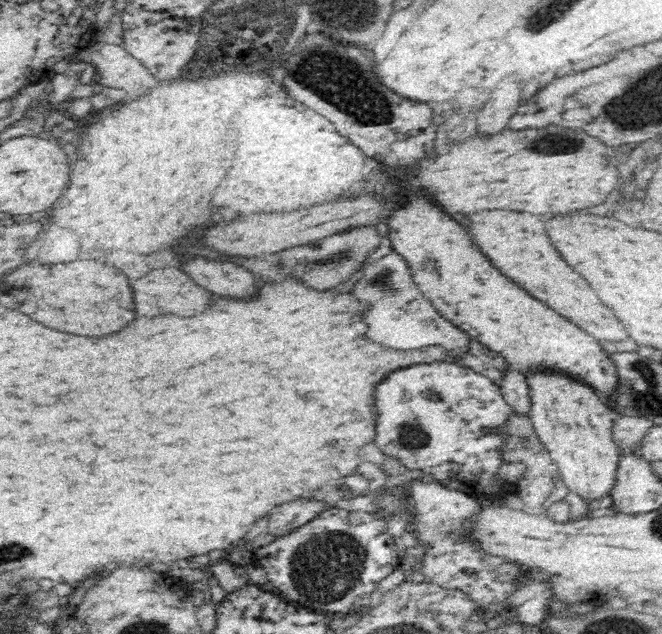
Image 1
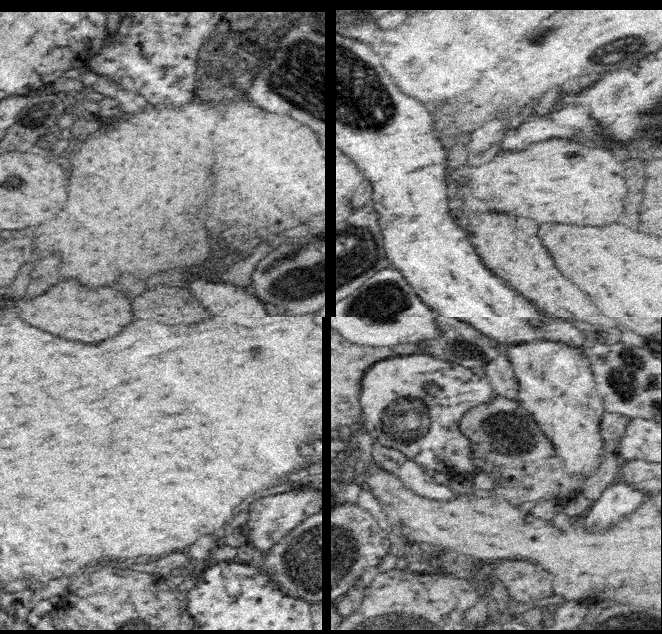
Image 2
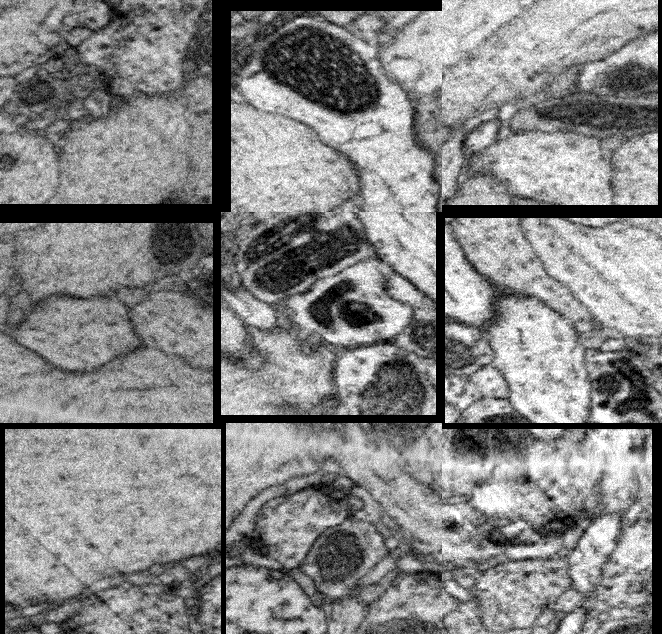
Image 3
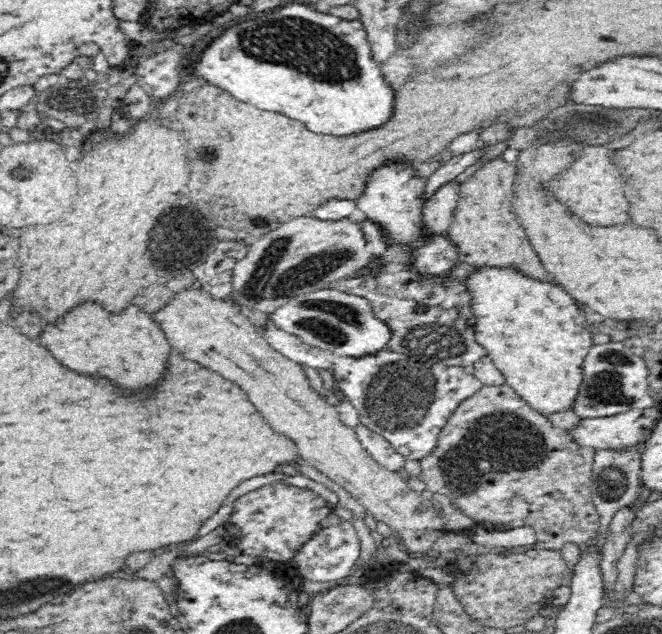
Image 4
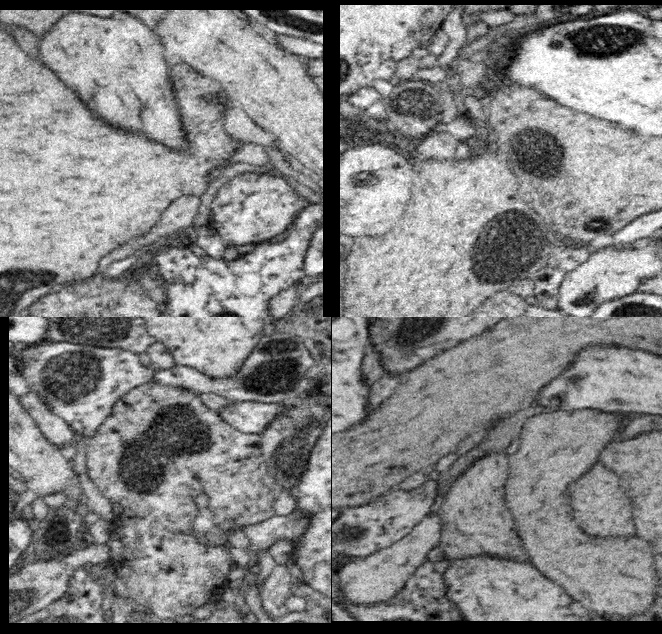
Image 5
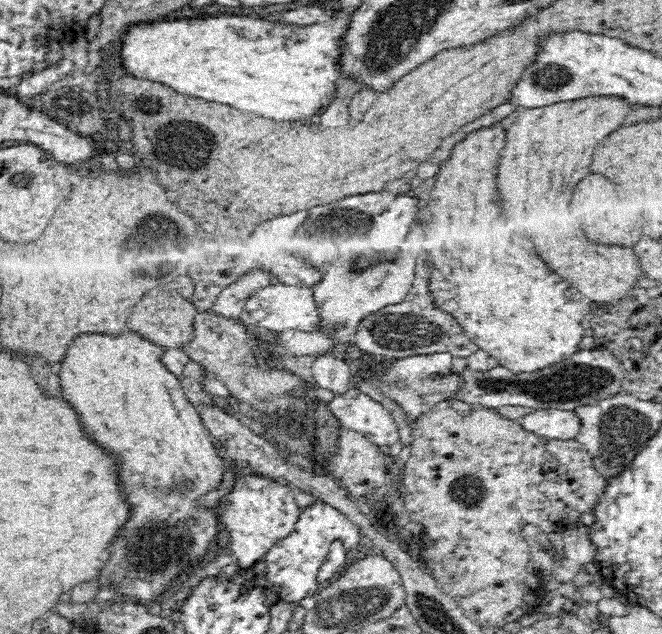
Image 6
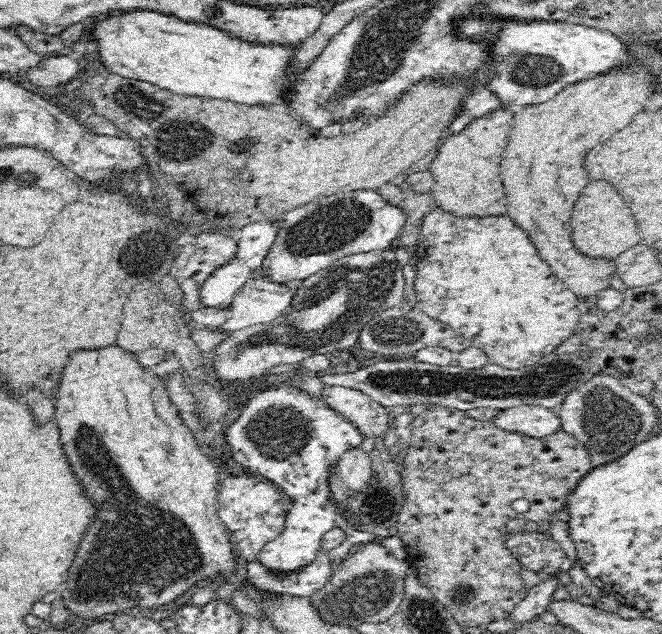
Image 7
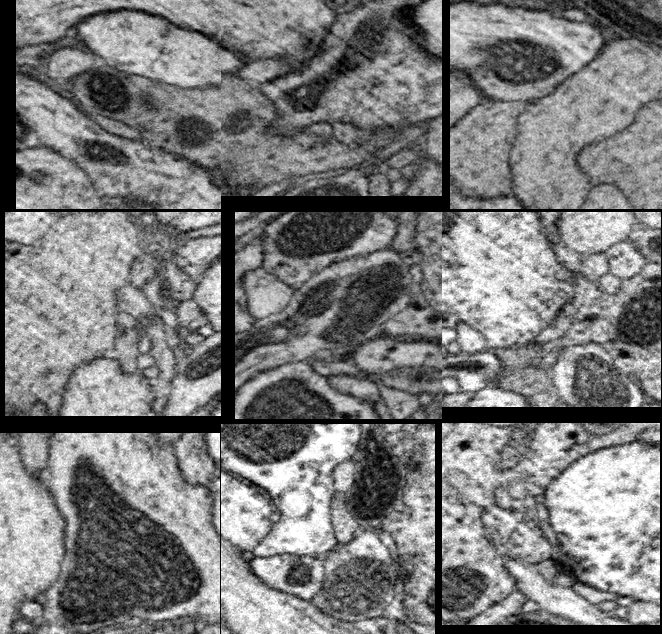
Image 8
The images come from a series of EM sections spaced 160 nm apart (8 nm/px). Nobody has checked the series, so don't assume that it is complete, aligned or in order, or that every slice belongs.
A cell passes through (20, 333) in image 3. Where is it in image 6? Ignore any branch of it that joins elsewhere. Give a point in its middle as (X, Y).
(123, 388)

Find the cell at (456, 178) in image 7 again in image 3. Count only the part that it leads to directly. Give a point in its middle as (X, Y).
(488, 228)

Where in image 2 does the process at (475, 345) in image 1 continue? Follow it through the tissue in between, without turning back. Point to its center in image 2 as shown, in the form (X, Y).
(460, 343)

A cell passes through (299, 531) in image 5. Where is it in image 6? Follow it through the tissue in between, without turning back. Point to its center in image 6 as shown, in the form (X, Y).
(580, 550)

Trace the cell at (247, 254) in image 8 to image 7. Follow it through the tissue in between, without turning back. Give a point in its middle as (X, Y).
(255, 241)

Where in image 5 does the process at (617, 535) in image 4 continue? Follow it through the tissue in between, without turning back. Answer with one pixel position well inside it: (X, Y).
(280, 585)

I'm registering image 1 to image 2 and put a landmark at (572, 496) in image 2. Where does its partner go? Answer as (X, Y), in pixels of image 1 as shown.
(574, 501)

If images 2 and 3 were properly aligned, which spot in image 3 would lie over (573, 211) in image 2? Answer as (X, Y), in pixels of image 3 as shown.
(556, 193)

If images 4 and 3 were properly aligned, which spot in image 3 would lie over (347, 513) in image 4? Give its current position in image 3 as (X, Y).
(359, 514)

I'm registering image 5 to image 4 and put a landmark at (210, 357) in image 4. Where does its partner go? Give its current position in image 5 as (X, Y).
(201, 49)

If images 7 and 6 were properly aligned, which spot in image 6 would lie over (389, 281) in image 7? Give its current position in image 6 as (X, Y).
(394, 280)

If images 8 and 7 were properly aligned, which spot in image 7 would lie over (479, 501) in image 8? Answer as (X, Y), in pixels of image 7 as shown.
(482, 510)

